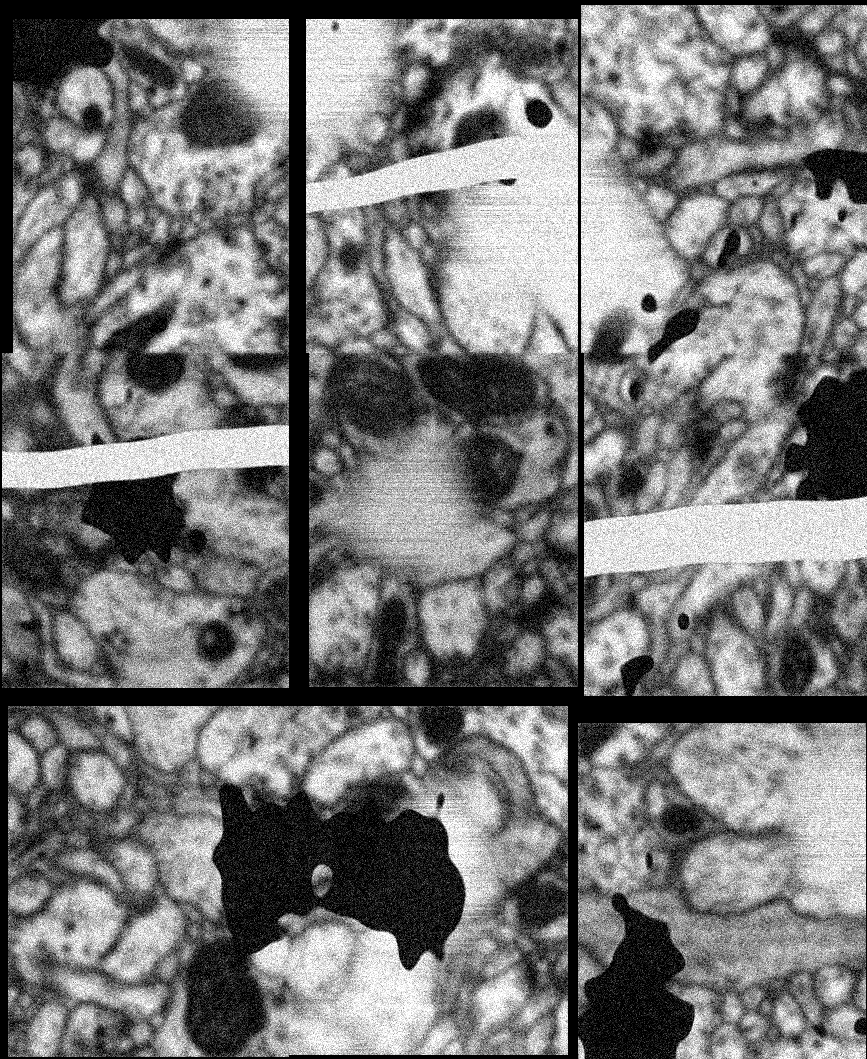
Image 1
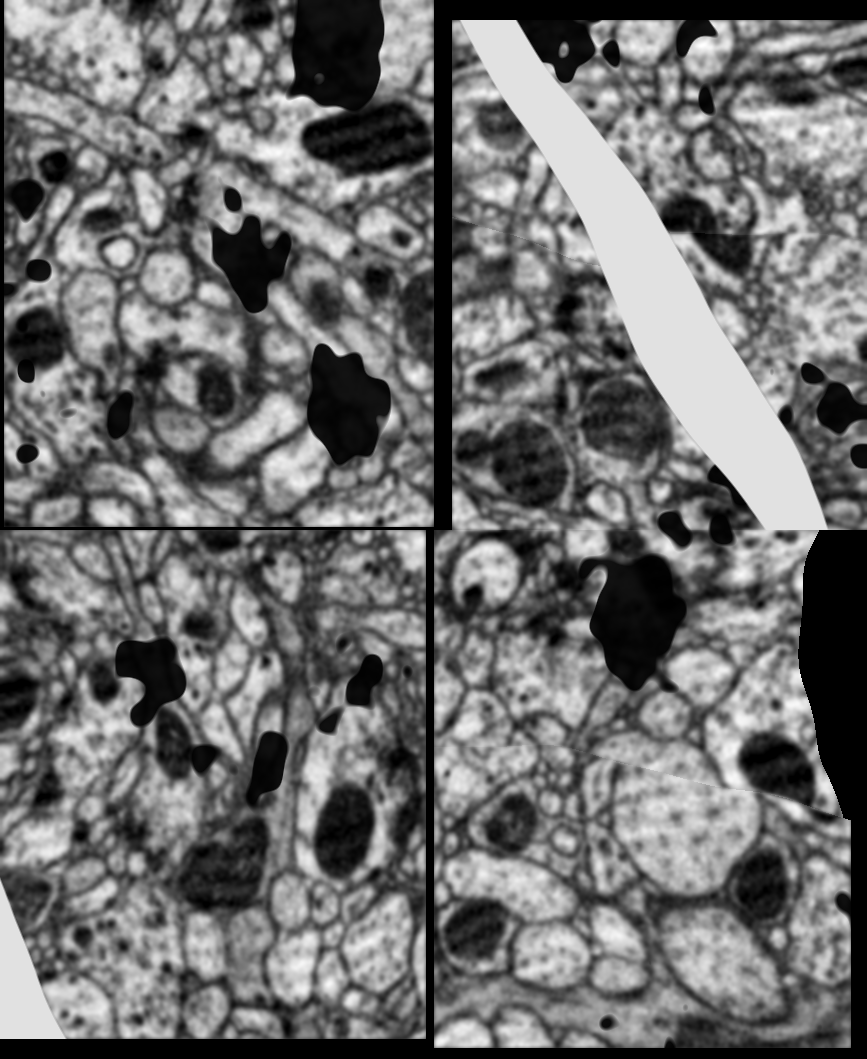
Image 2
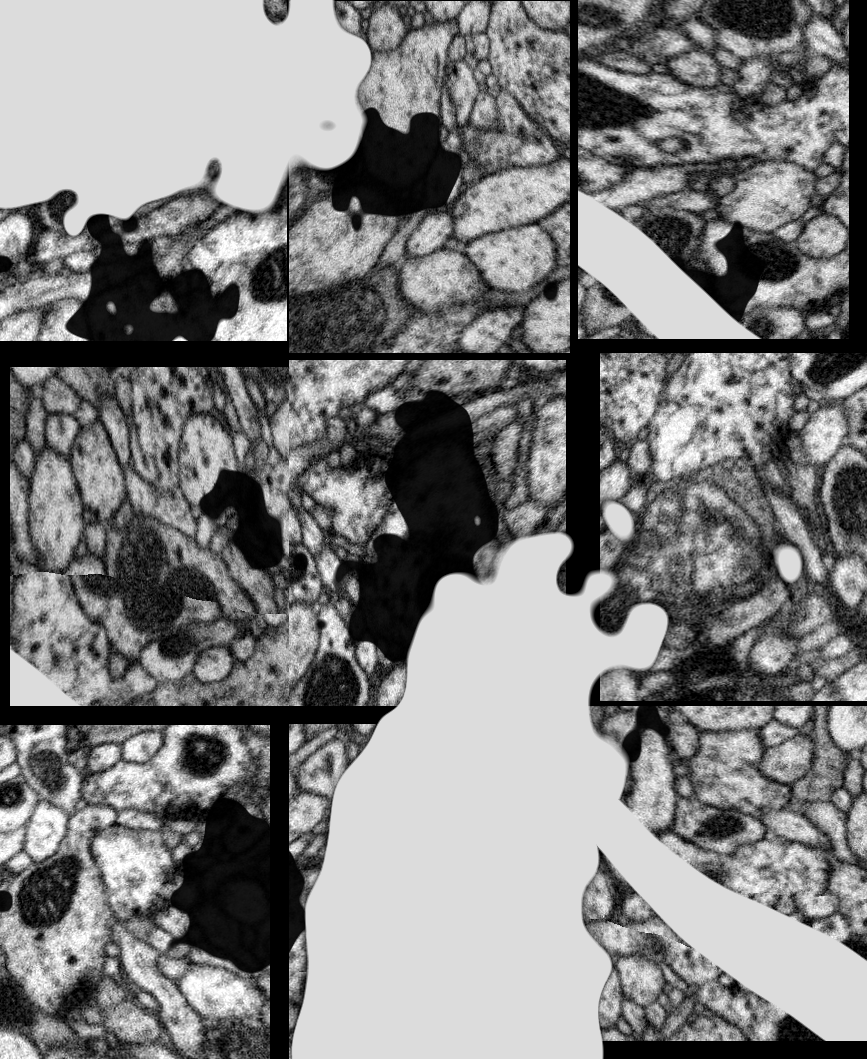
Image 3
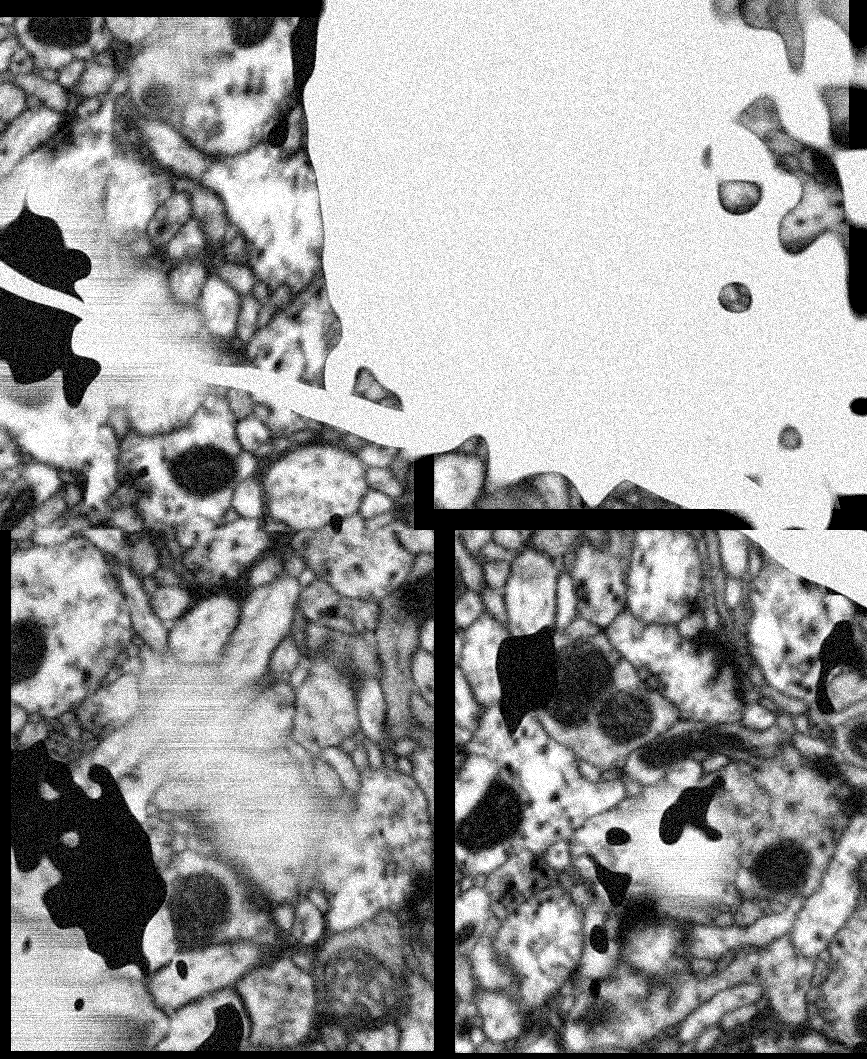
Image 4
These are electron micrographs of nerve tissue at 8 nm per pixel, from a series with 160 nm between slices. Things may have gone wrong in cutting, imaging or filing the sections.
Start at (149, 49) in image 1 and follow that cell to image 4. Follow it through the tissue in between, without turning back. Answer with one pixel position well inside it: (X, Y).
(320, 604)

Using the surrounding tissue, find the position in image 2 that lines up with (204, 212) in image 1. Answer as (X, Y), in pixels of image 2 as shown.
(804, 189)

